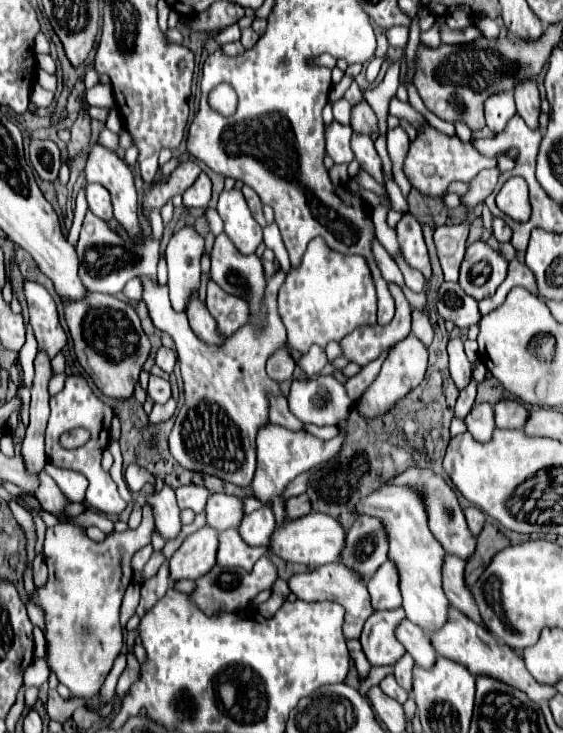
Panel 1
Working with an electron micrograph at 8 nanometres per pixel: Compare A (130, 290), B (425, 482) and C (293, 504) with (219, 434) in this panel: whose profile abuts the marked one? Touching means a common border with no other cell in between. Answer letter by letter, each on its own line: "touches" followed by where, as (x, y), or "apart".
A: touches (142, 288)
B: apart
C: apart

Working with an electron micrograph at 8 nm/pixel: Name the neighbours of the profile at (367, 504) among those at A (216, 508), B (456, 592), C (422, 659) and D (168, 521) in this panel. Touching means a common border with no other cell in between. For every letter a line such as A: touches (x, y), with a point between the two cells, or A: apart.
A: apart
B: touches (441, 580)
C: touches (416, 624)
D: apart

